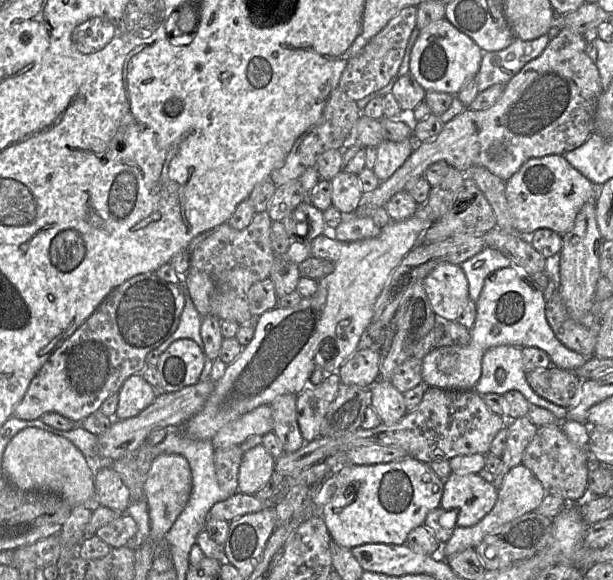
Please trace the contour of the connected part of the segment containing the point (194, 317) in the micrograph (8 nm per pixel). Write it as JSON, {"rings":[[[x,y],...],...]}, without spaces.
{"rings":[[[183,283],[183,293],[185,303],[180,315],[178,327],[167,340],[157,347],[159,352],[164,352],[171,343],[180,338],[188,338],[195,341],[204,352],[204,344],[200,335],[200,327],[203,317],[194,306],[185,283]]]}

